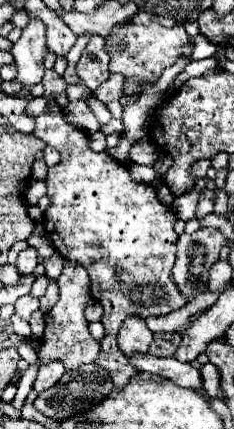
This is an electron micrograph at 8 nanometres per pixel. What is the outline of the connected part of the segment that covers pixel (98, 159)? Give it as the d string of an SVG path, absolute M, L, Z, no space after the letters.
M51 103L35 121L33 133L61 153L61 161L47 173L51 207L43 227L55 249L65 259L81 263L91 277L91 295L103 307L101 323L105 327L97 363L109 371L115 389L121 389L140 373L117 347L117 333L125 317L147 319L187 305L171 275L177 257L177 233L173 231L177 217L159 201L151 185L135 183L129 171L105 151L91 151L87 135L65 121L61 107Z

